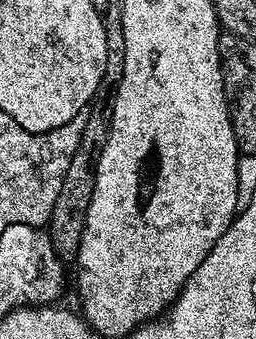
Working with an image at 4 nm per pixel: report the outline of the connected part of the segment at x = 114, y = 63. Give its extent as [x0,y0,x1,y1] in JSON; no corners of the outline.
[45,27,125,258]

